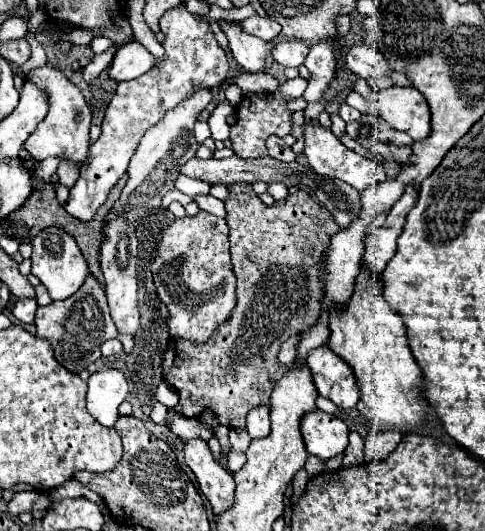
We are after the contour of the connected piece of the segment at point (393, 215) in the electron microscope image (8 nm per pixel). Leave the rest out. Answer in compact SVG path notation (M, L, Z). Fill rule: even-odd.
M408 187L408 191L404 191L404 195L394 203L384 225L366 237L366 267L370 275L380 275L386 263L392 259L396 251L396 239L402 233L404 215L414 207L416 199L418 193L414 187Z

